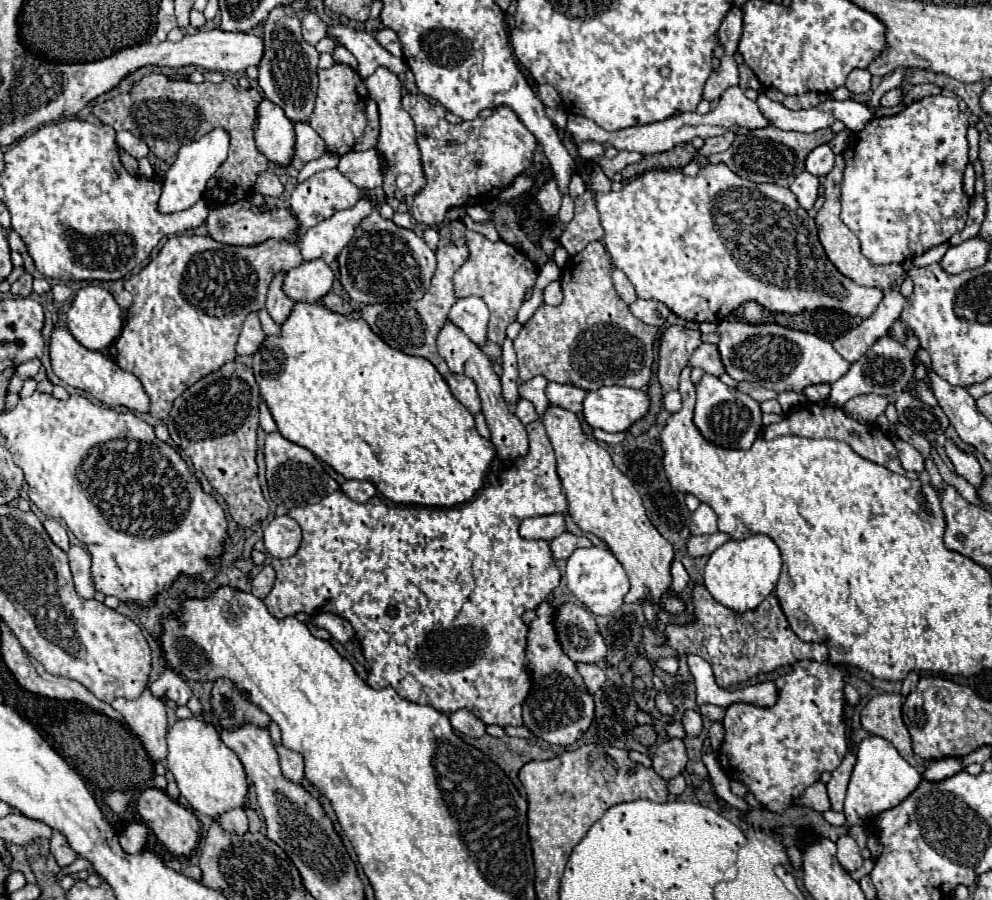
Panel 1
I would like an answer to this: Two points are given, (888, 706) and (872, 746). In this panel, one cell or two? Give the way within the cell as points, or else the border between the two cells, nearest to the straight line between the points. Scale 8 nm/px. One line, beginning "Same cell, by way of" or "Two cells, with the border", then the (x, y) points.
Two cells, with the border (870, 736), (882, 737), (889, 741), (889, 743), (892, 743), (893, 747), (899, 752), (899, 755), (922, 774)

